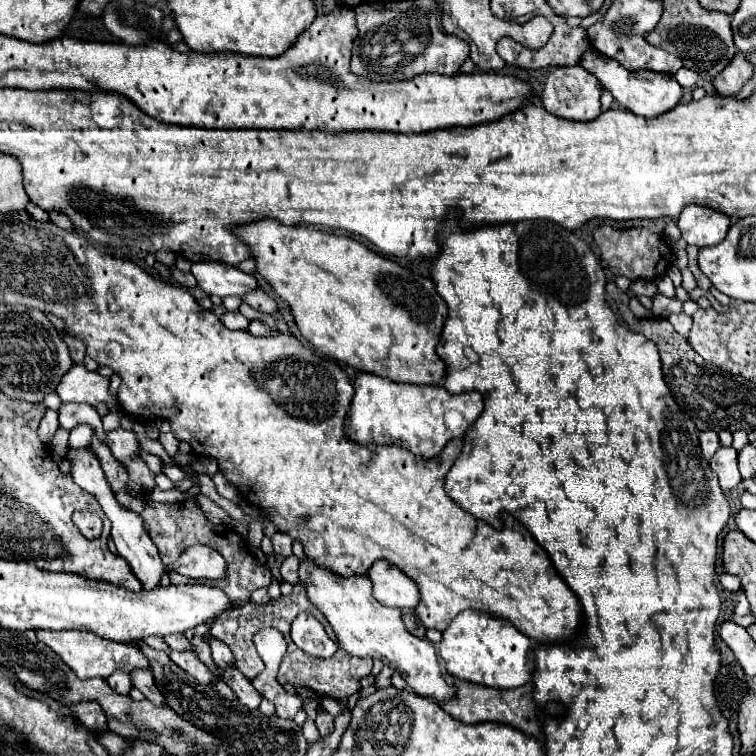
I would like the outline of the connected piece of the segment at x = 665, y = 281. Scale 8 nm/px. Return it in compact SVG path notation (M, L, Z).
M667 274L661 276L661 278L657 278L655 284L657 284L657 288L659 288L659 292L663 296L667 296L667 298L673 298L675 296L675 286L673 286L673 282L671 282L671 278Z

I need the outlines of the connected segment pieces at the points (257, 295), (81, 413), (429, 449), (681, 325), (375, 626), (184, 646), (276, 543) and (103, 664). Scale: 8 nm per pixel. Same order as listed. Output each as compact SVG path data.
M255 288L251 292L247 292L243 298L241 298L245 304L249 304L251 308L259 310L259 312L265 312L265 314L273 314L277 312L277 304L273 302L273 298L269 294L265 294L261 288Z
M61 404L59 406L59 426L71 430L77 424L89 424L97 430L99 438L103 440L103 424L97 410L89 404Z
M357 372L355 394L345 420L345 438L357 444L395 444L417 456L433 458L451 438L461 438L483 412L483 396L477 390L449 394L443 386L399 384L371 372Z
M671 314L671 316L669 316L669 322L673 324L673 328L675 328L683 338L689 336L691 316L687 316L687 314Z
M305 558L299 566L299 582L303 582L303 586L307 588L311 602L323 612L339 640L339 648L343 648L347 654L381 660L385 666L403 674L405 682L417 696L433 698L439 704L457 696L455 686L449 684L447 678L443 678L433 644L427 638L409 634L403 626L401 612L395 608L383 608L383 604L373 598L371 580L367 576L341 578Z
M171 634L171 636L165 636L163 638L165 644L171 648L171 650L177 650L177 652L185 652L185 650L193 650L191 642L183 636L183 634Z
M275 534L273 538L271 538L271 542L273 542L273 550L279 554L279 556L291 556L291 544L293 544L293 540L289 538L289 536L283 536L283 534Z
M37 630L39 642L47 644L55 654L61 656L61 660L79 676L79 678L107 678L115 670L131 672L131 668L147 668L147 658L139 648L131 644L119 644L113 640L103 640L101 636L95 636L93 632L79 632L79 630Z

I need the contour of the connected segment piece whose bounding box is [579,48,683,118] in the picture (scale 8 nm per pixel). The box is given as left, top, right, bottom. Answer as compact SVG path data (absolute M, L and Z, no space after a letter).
M587 48L587 52L583 54L579 64L587 72L591 72L599 80L599 84L603 88L607 88L623 108L627 108L633 114L653 118L653 116L659 116L659 114L675 108L675 104L681 102L683 90L681 90L681 86L677 84L677 80L671 74L659 74L659 72L649 72L649 70L631 72L631 70L623 68L617 60L599 54L595 48Z

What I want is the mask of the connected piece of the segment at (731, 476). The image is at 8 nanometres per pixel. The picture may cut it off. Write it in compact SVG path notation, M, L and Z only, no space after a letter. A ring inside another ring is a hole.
M721 446L713 454L713 458L709 460L709 466L717 474L723 492L735 488L741 482L741 474L737 470L737 452L735 452L735 448Z

